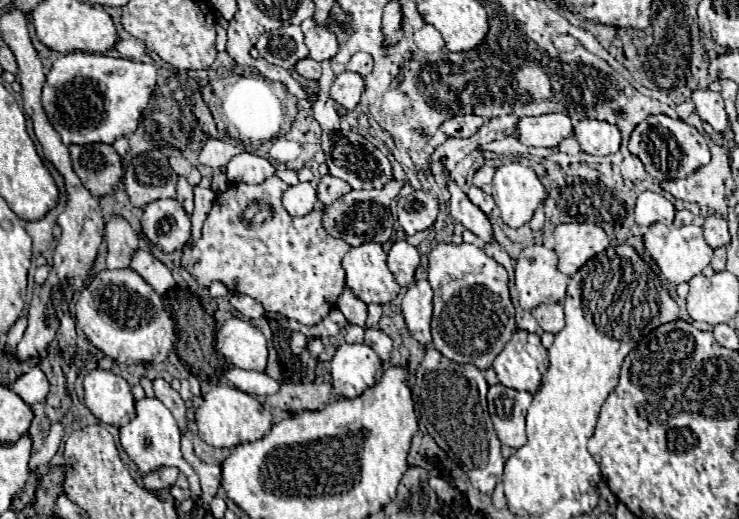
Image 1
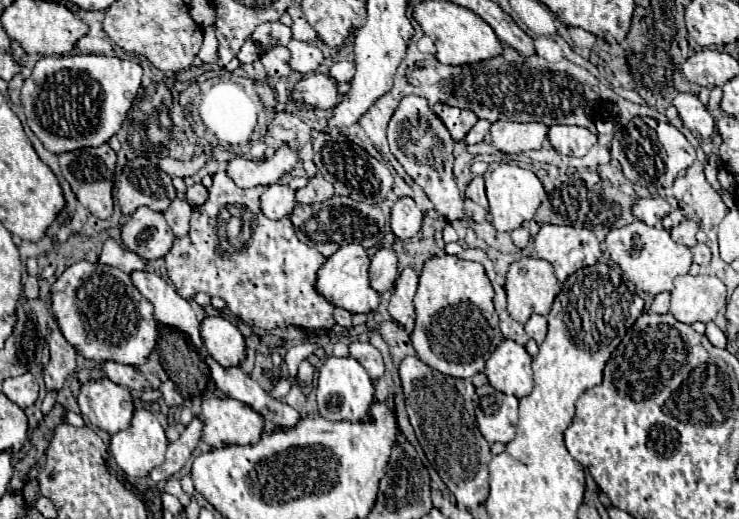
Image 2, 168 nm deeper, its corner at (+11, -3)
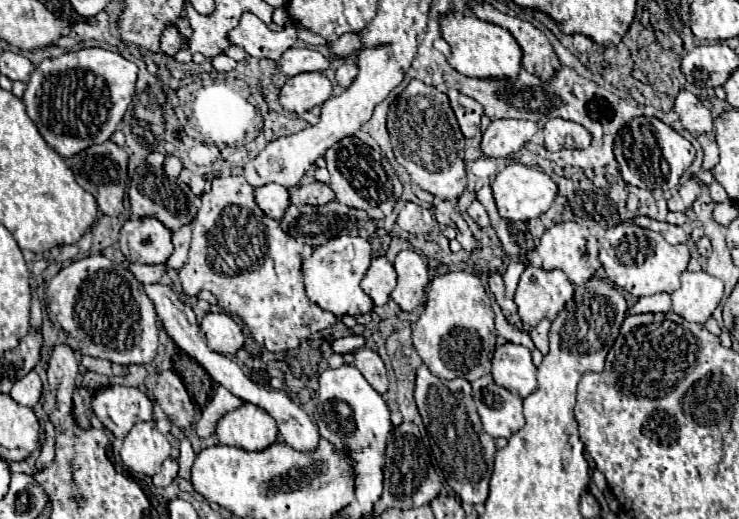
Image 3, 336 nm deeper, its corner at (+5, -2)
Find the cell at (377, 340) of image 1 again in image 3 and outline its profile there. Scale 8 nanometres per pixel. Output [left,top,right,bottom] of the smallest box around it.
[355,349,387,393]

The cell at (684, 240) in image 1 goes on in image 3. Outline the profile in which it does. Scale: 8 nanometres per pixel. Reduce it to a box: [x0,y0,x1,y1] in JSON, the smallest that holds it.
[599,225,689,297]

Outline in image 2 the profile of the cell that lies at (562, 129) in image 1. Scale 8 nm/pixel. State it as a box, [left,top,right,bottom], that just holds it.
[491,120,549,154]

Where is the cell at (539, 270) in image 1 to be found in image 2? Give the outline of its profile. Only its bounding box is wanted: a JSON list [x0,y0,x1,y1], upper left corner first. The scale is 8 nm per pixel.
[505,256,561,324]

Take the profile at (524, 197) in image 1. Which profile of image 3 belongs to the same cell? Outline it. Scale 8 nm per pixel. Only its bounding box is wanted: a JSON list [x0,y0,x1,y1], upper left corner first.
[491,163,557,221]

